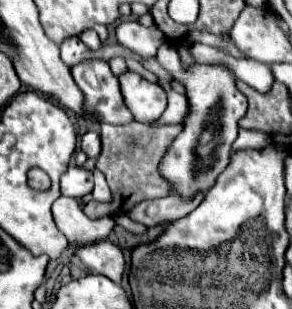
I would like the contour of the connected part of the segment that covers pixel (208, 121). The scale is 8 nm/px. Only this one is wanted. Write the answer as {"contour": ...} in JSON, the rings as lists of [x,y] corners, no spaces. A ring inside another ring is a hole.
{"contour":[[[164,43],[157,52],[157,60],[177,81],[181,81],[187,89],[189,99],[189,115],[185,117],[185,131],[177,135],[173,145],[169,147],[165,159],[161,161],[161,173],[175,185],[175,191],[183,197],[191,197],[197,191],[207,191],[217,175],[229,165],[231,145],[237,139],[239,119],[247,111],[247,99],[235,87],[233,75],[225,71],[225,67],[203,67],[193,65],[191,69],[181,67],[180,56],[176,47]]]}

